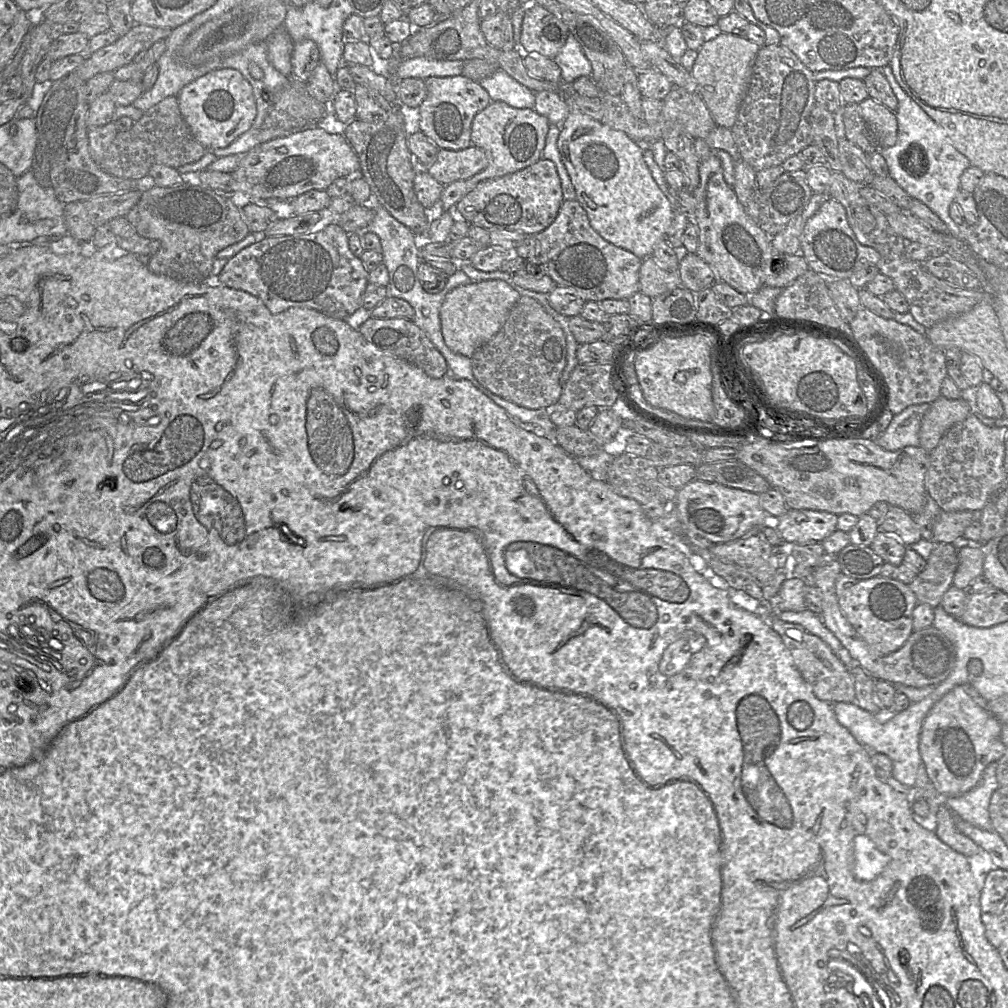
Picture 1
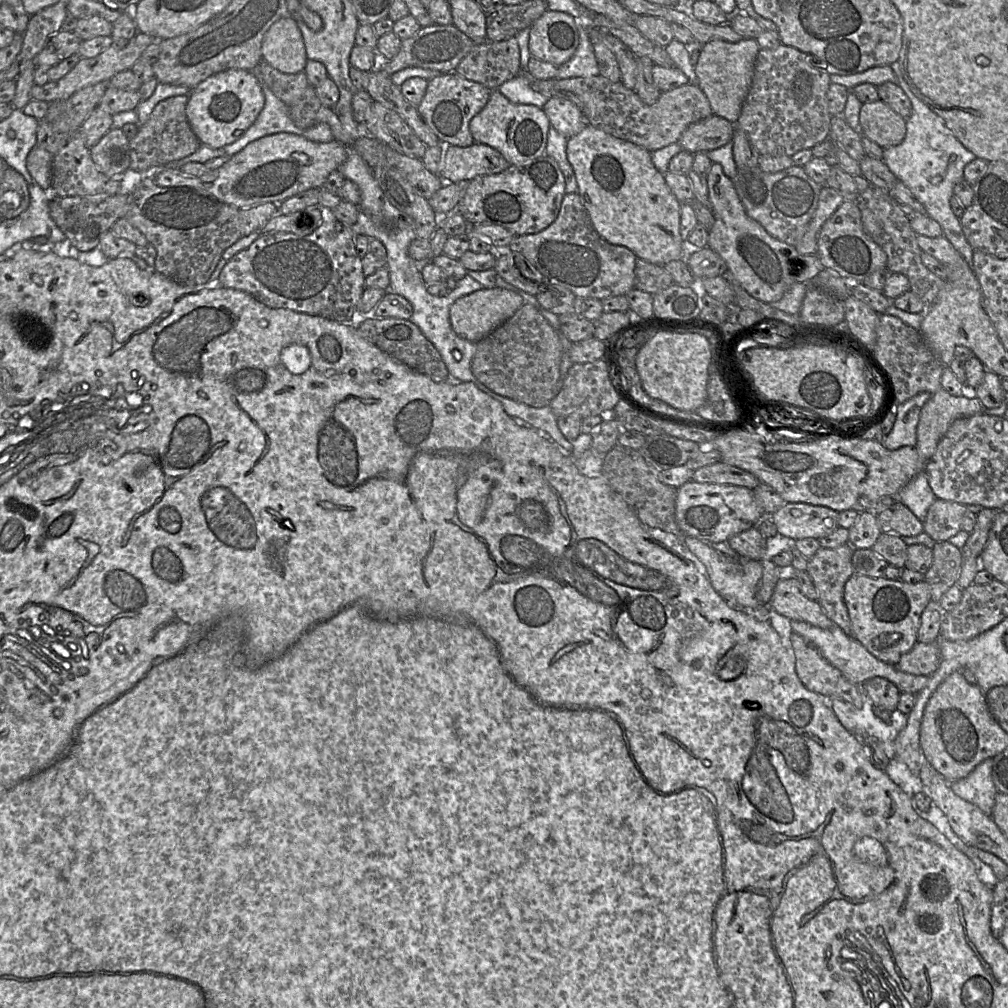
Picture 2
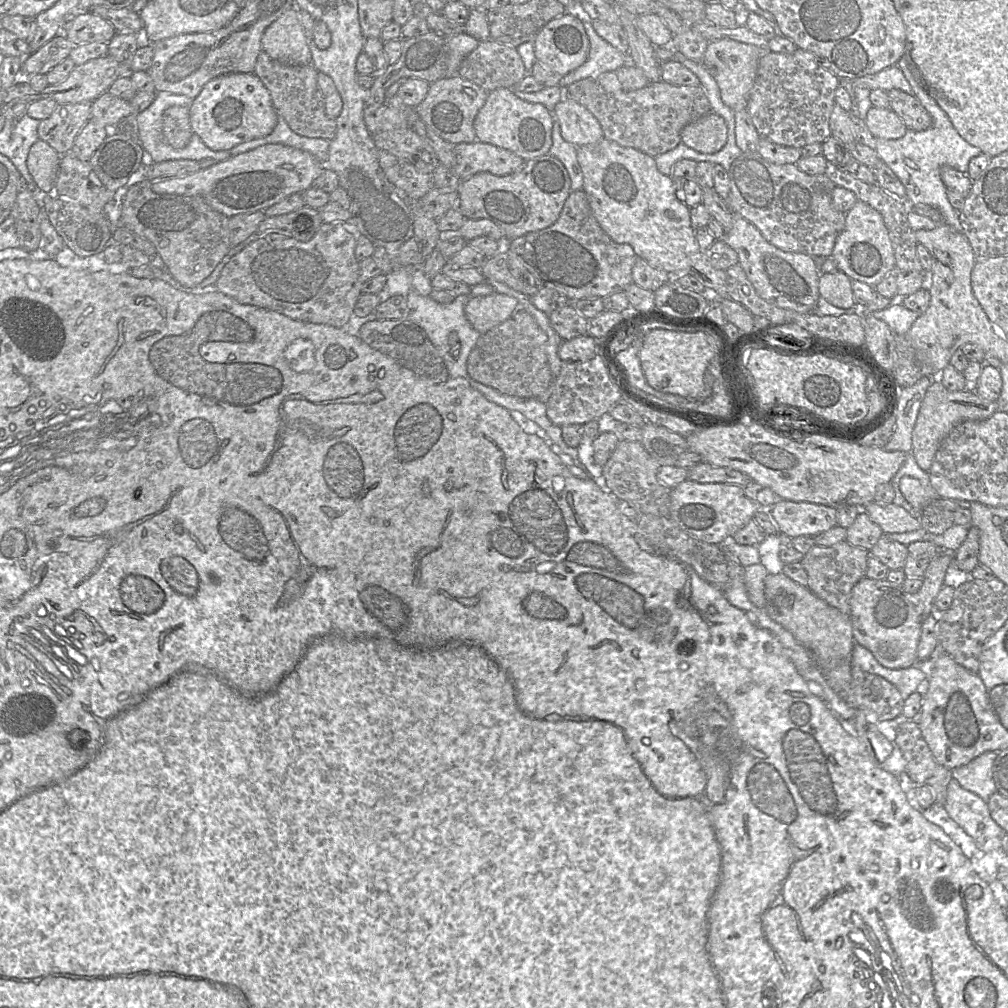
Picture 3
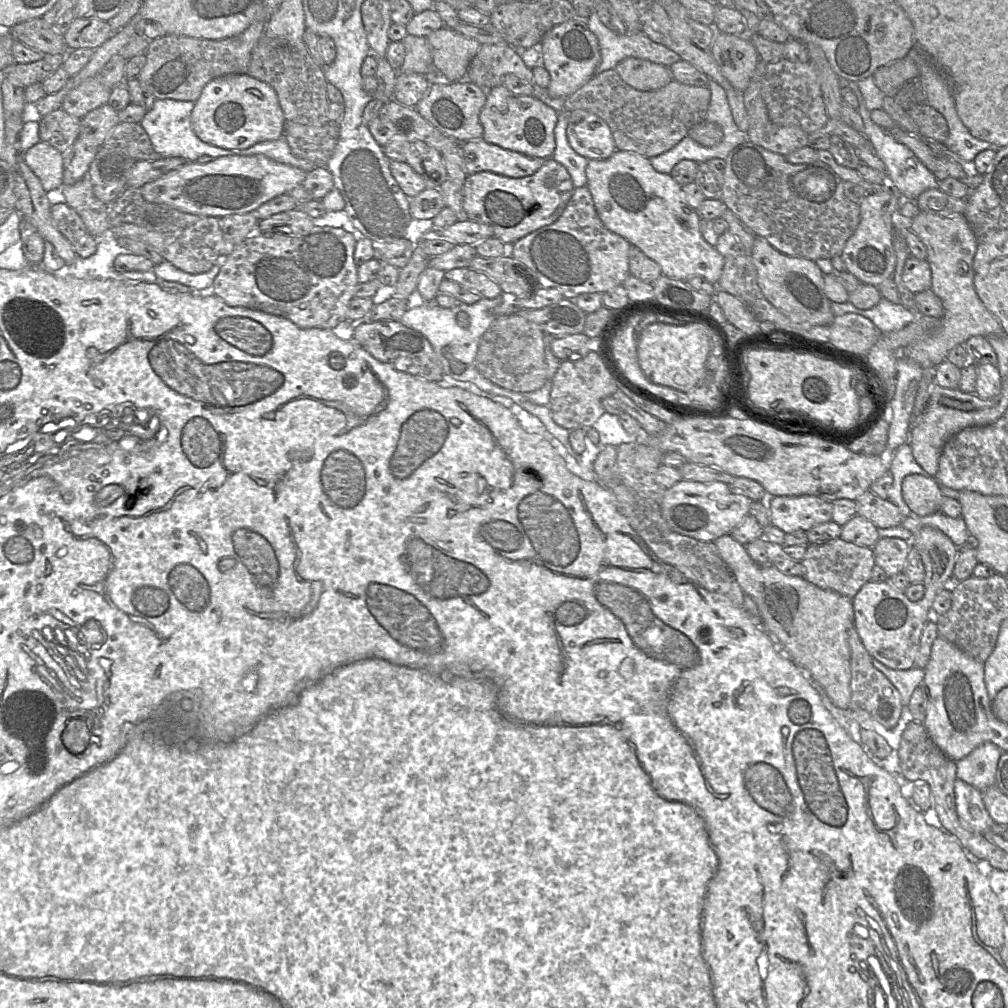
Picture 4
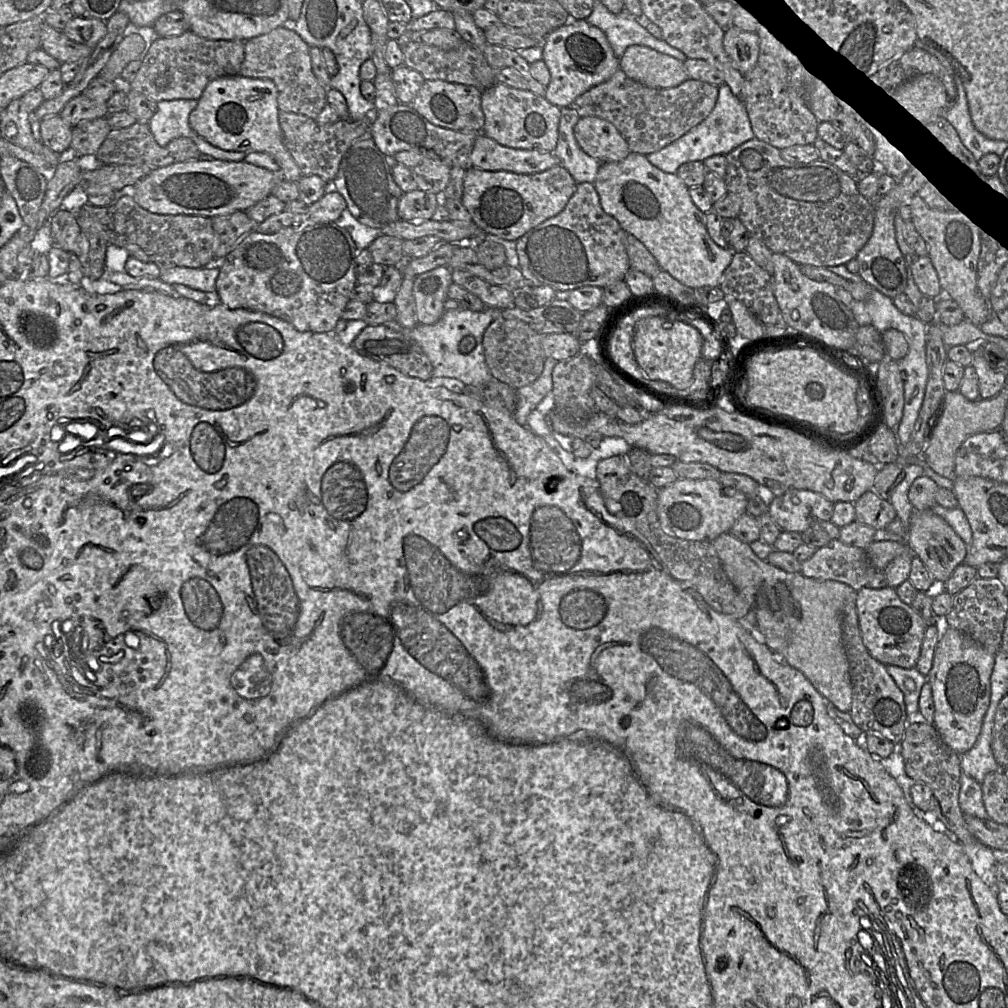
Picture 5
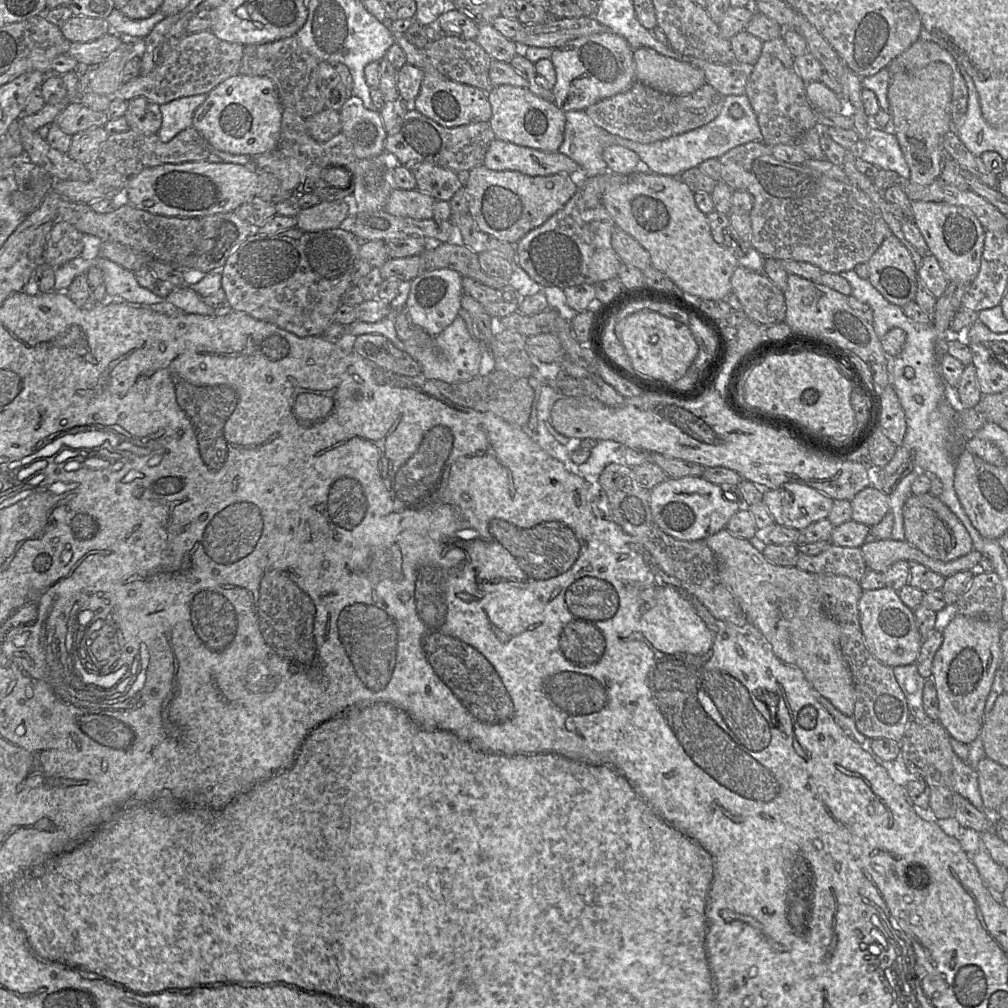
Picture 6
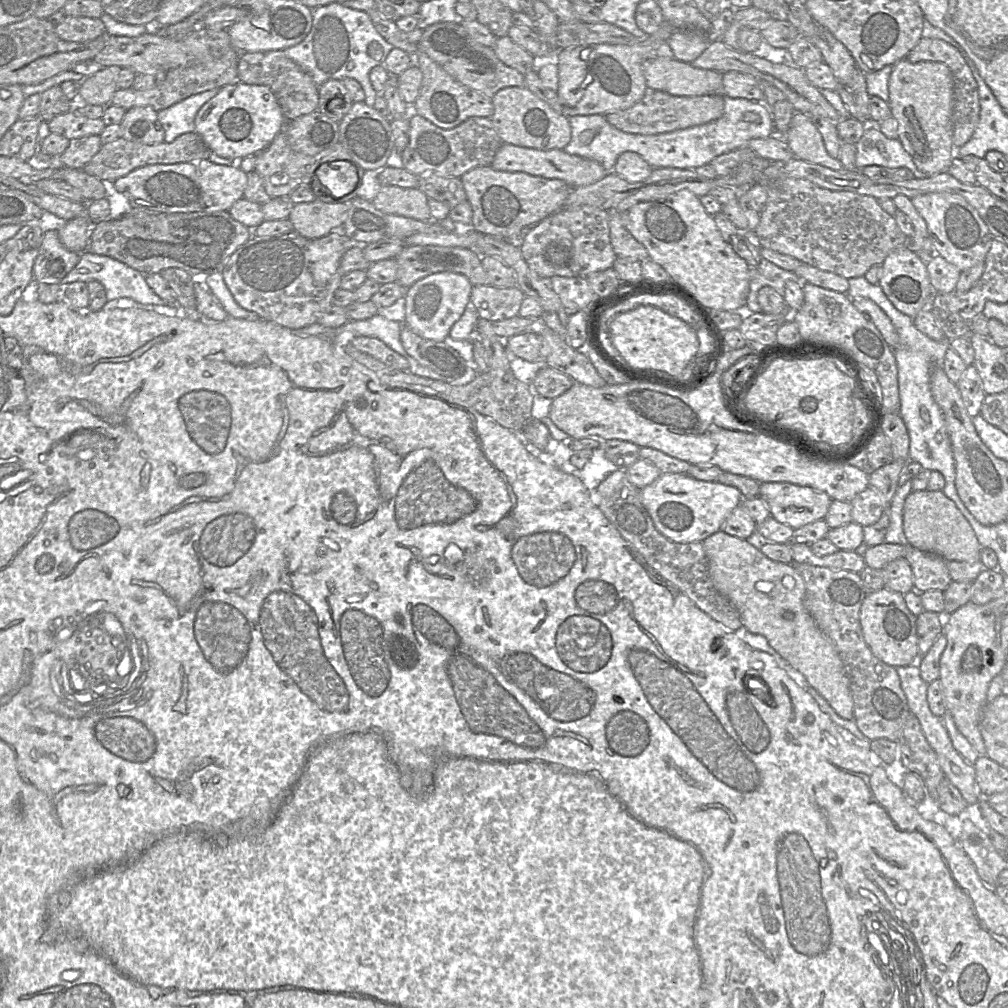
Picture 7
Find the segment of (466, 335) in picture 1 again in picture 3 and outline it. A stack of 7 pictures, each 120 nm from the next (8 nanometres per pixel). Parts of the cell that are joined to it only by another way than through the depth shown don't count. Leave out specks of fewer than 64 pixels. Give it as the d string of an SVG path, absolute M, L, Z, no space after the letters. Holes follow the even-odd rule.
M501 293L472 298L464 313L470 325L480 334L485 334L509 319L520 308L517 299Z

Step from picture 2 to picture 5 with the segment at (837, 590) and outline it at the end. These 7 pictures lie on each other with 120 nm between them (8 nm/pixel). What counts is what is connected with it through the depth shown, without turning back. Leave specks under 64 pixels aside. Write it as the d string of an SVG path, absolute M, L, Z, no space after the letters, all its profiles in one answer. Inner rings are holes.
M839 539L818 548L804 562L801 573L817 580L833 580L850 586L855 591L867 587L876 570L865 549L844 544Z

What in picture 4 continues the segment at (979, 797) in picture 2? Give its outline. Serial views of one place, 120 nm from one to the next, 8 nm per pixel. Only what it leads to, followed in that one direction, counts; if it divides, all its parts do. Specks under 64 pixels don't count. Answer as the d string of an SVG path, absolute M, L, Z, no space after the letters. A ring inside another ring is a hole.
M985 742L970 754L956 761L957 779L980 791L994 786L999 759L1003 751L992 742Z

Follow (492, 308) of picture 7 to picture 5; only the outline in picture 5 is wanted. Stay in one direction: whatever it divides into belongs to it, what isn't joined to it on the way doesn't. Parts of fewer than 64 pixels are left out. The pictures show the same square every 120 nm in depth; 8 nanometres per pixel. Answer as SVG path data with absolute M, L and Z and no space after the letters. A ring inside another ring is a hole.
M452 270L452 281L479 297L486 307L499 310L514 307L515 293L513 291L492 285L467 271Z

